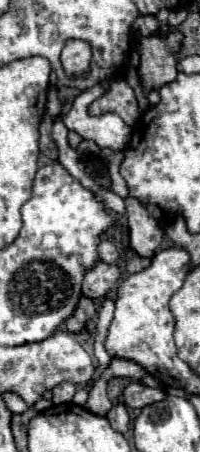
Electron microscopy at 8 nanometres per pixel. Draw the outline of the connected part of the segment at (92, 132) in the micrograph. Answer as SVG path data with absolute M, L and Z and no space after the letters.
M96 85L84 93L80 93L68 115L64 115L64 125L70 131L76 131L82 139L94 141L100 149L114 149L122 151L128 145L130 139L130 127L116 115L116 113L104 113L100 117L88 115L88 105L104 95L104 87Z

